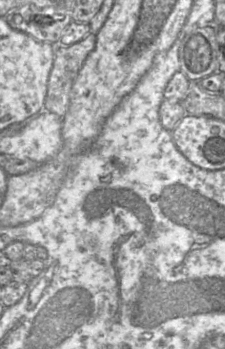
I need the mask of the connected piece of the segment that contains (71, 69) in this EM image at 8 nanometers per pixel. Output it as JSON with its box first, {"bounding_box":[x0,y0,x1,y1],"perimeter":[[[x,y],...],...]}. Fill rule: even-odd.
{"bounding_box":[44,32,96,119],"perimeter":[[[92,32],[69,46],[56,46],[47,84],[44,111],[55,113],[63,119],[70,105],[73,83],[95,46],[96,34]]]}

